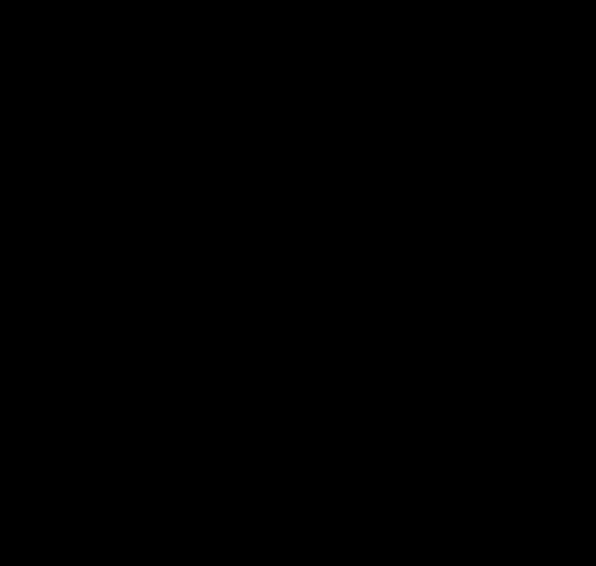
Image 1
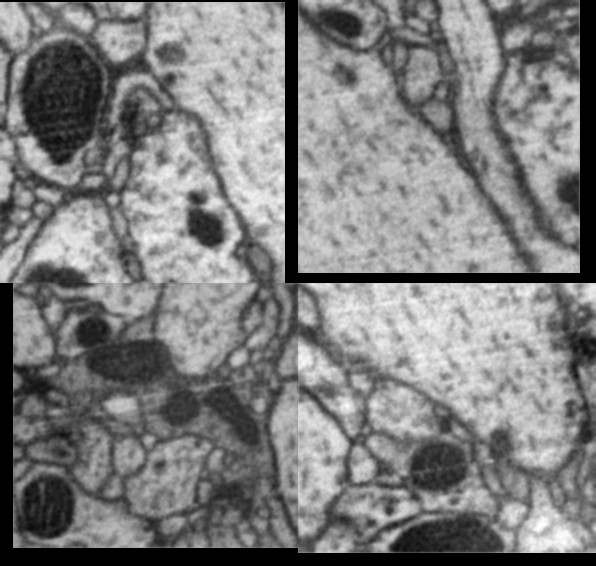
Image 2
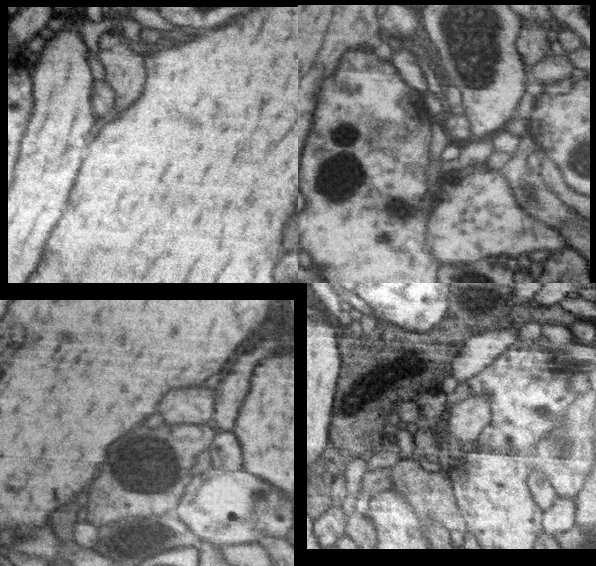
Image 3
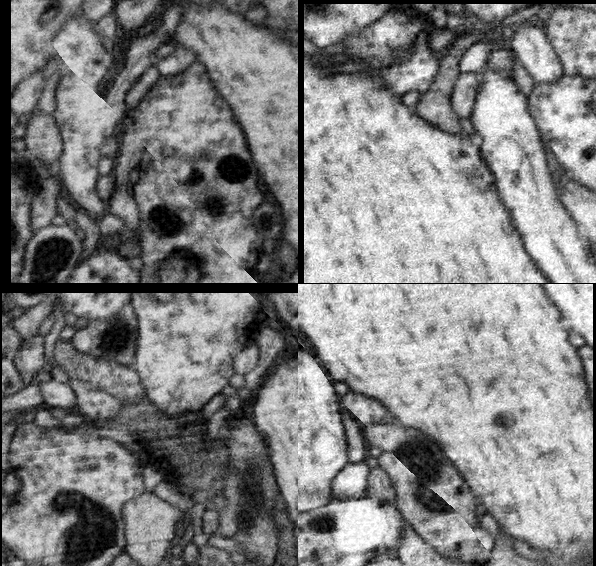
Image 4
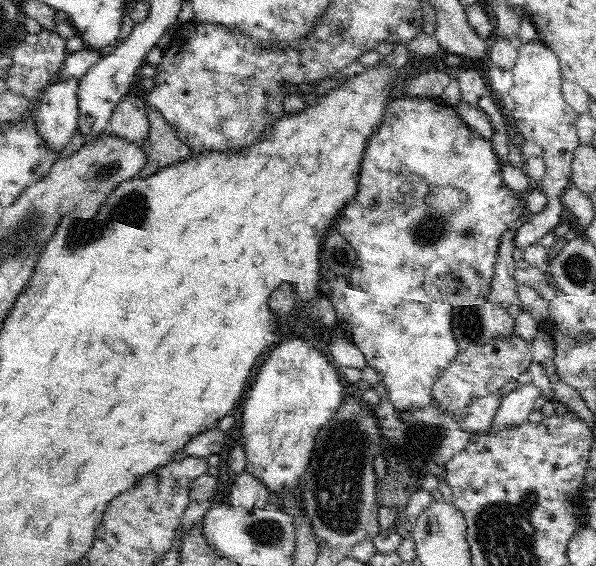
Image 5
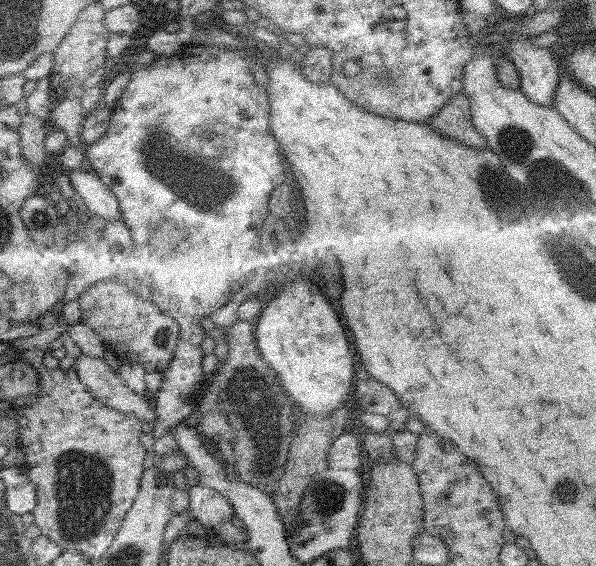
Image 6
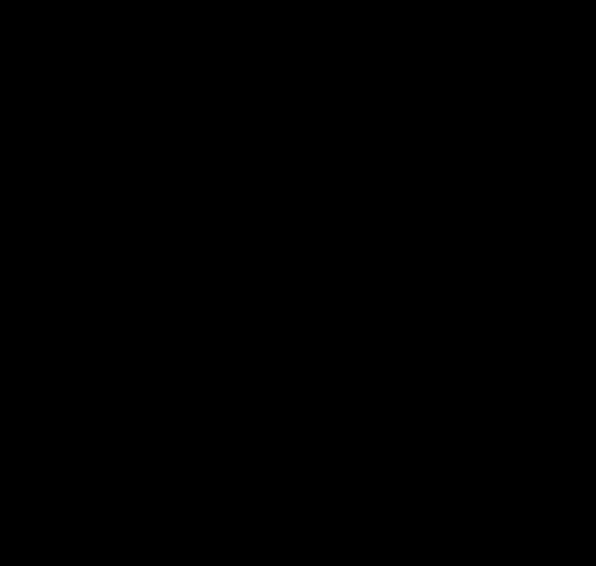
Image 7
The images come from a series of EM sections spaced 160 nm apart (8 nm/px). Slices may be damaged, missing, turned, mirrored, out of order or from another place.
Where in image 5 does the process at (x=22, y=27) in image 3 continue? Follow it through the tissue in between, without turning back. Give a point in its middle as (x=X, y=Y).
(x=56, y=117)

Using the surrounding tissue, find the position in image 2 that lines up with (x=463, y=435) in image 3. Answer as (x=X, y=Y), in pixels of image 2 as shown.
(x=149, y=494)

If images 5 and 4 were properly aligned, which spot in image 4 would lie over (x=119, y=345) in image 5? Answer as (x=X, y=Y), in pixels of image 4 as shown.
(x=444, y=316)

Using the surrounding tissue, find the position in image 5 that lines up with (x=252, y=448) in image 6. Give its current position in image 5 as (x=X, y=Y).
(x=345, y=493)

